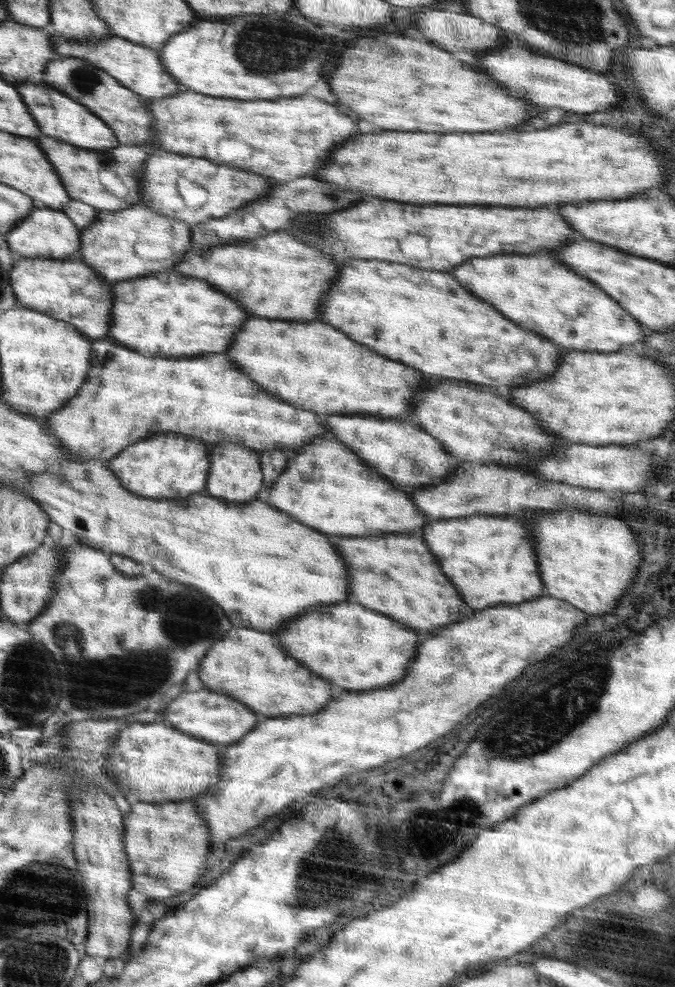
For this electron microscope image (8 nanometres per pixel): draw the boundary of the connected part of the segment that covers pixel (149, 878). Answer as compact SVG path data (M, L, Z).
M189 799L136 802L125 823L125 849L133 869L133 890L154 899L179 898L206 872L211 854L210 829Z

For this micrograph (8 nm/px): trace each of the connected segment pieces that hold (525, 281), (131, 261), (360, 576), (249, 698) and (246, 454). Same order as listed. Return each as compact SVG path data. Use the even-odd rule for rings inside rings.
M549 252L536 253L536 256L475 257L449 272L471 294L486 300L506 318L528 331L544 334L554 344L560 344L560 348L616 352L620 346L640 342L646 336L646 326L636 321L616 300Z
M142 204L121 211L98 211L98 220L82 229L80 254L86 264L102 275L107 283L141 279L174 269L192 247L191 225L186 221L162 215Z
M388 534L370 538L342 538L338 550L350 570L350 588L358 604L388 614L410 629L433 632L464 618L464 600L454 584L442 574L438 560L430 554L422 538L408 534Z
M254 628L228 630L226 636L215 640L197 668L198 676L204 688L238 699L246 707L254 710L254 713L260 718L265 719L318 713L338 694L338 689L332 683L328 683L328 681L310 671L308 667L298 663L298 659L288 655L282 649L282 643L276 635L258 632Z
M222 441L210 448L210 470L206 476L205 493L226 503L246 503L257 498L263 488L260 460L254 449Z

